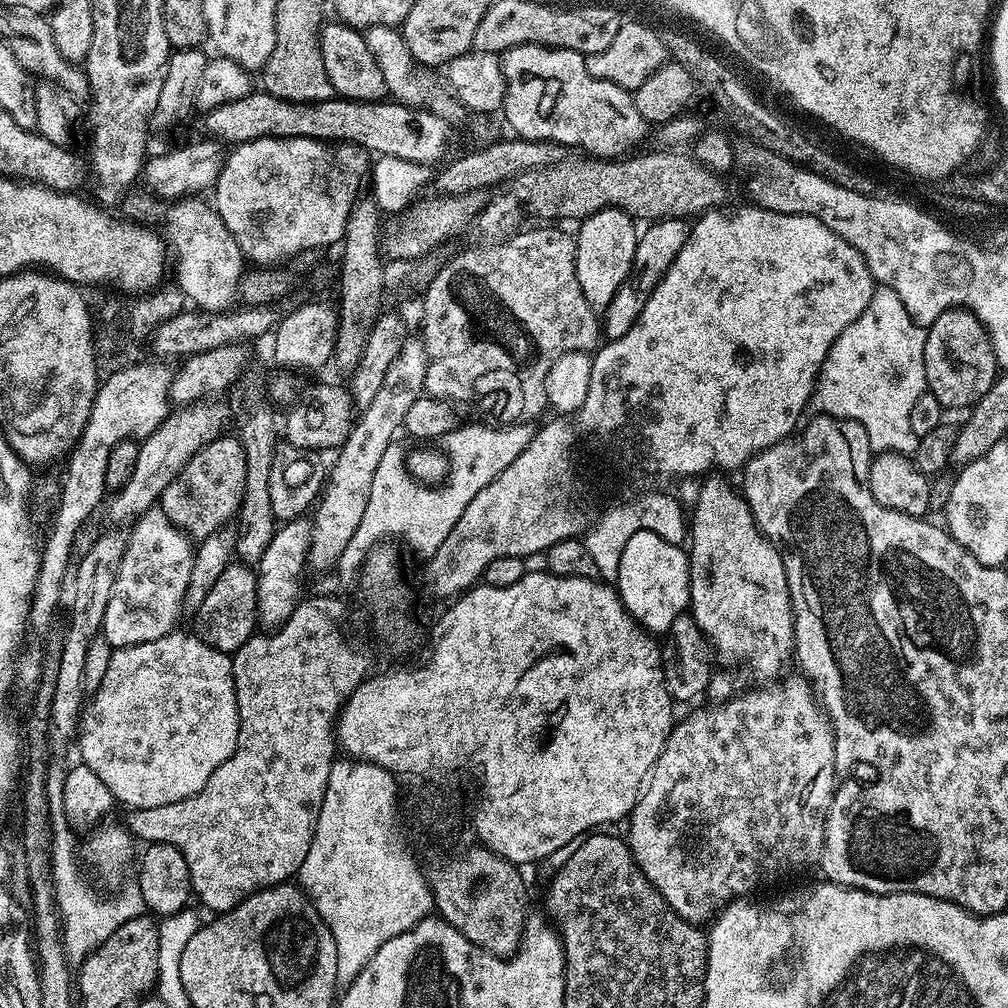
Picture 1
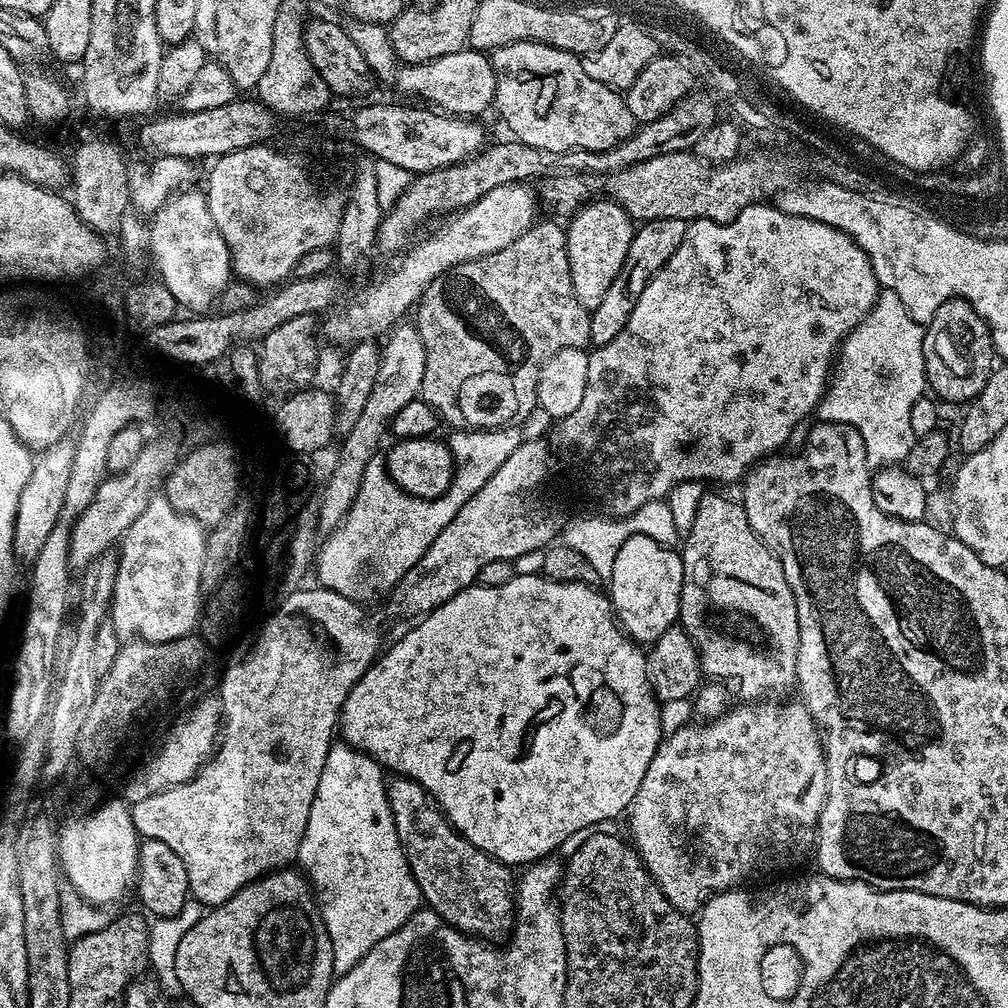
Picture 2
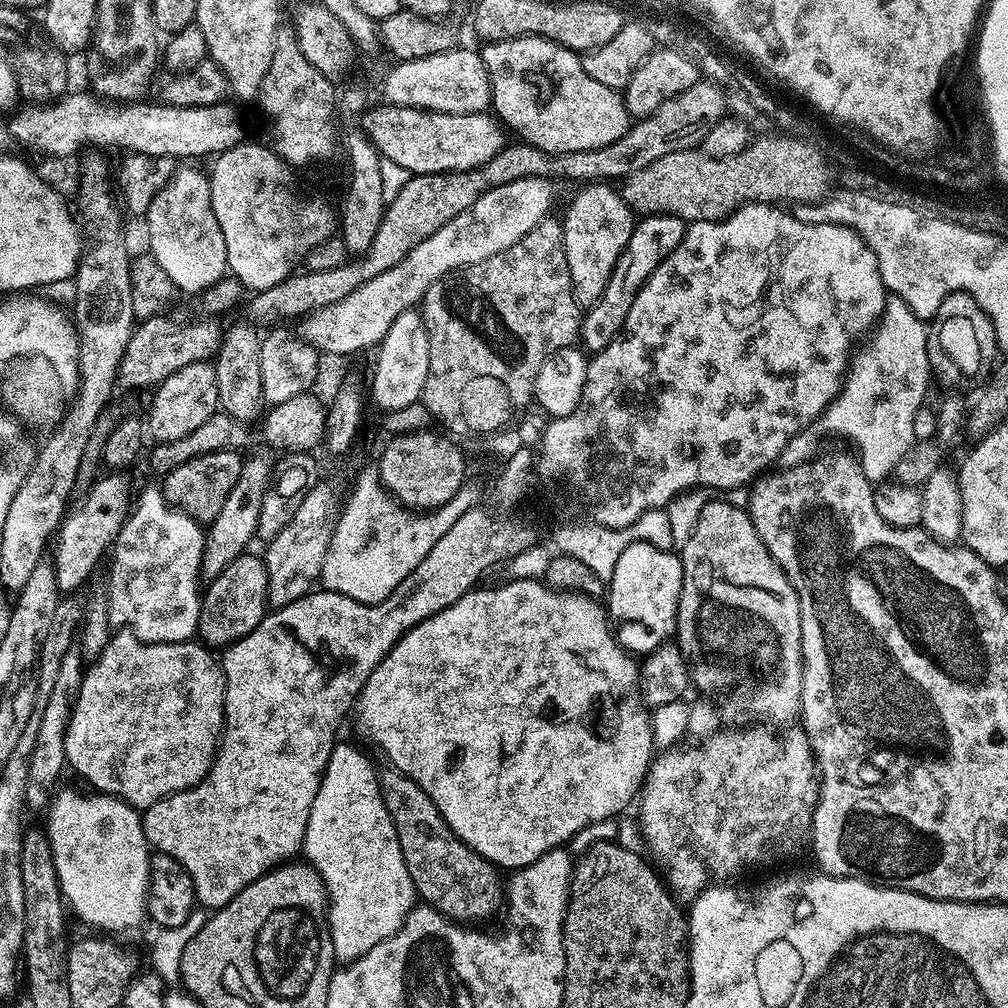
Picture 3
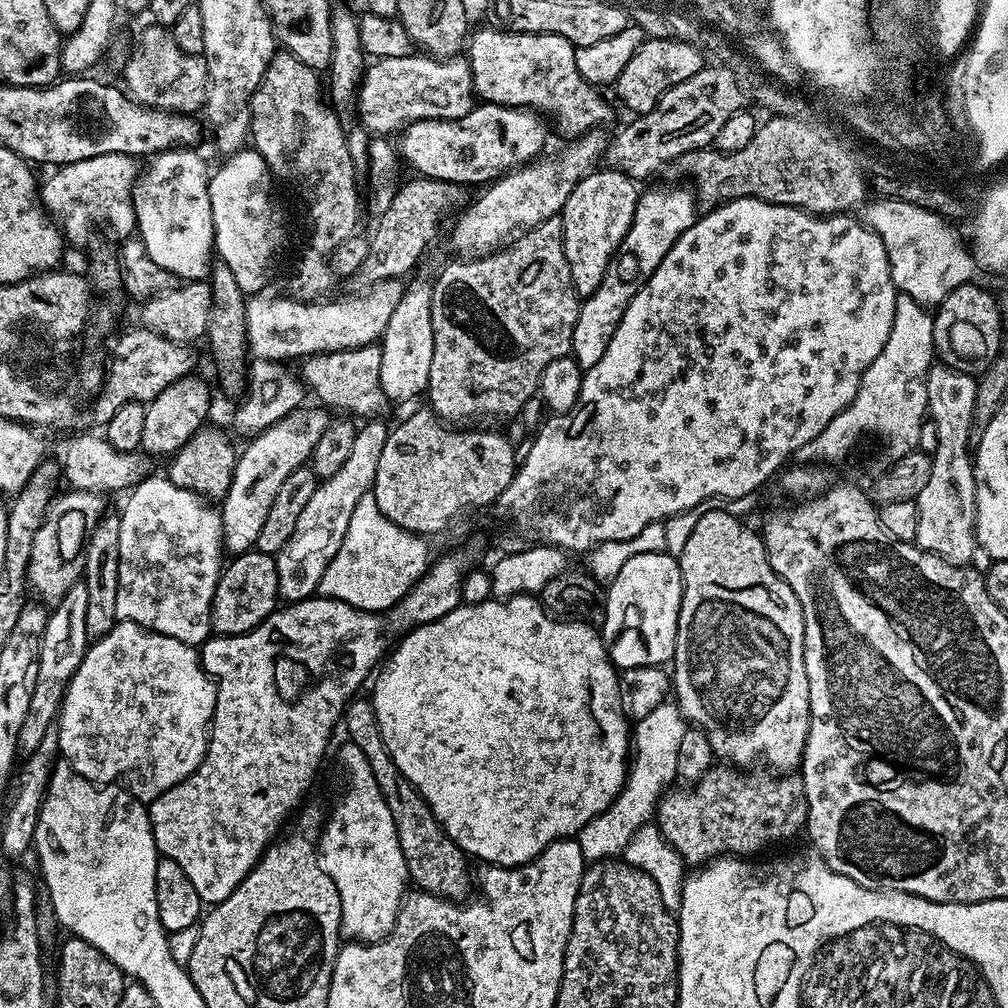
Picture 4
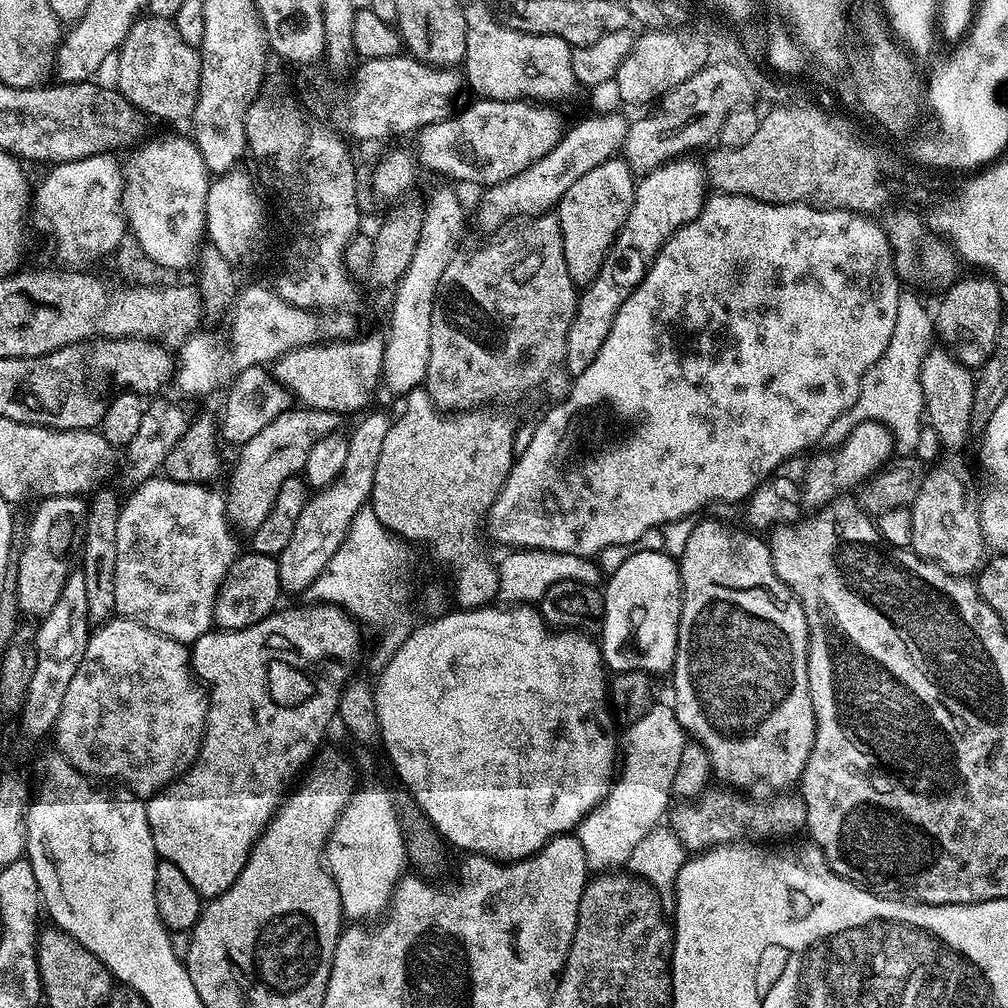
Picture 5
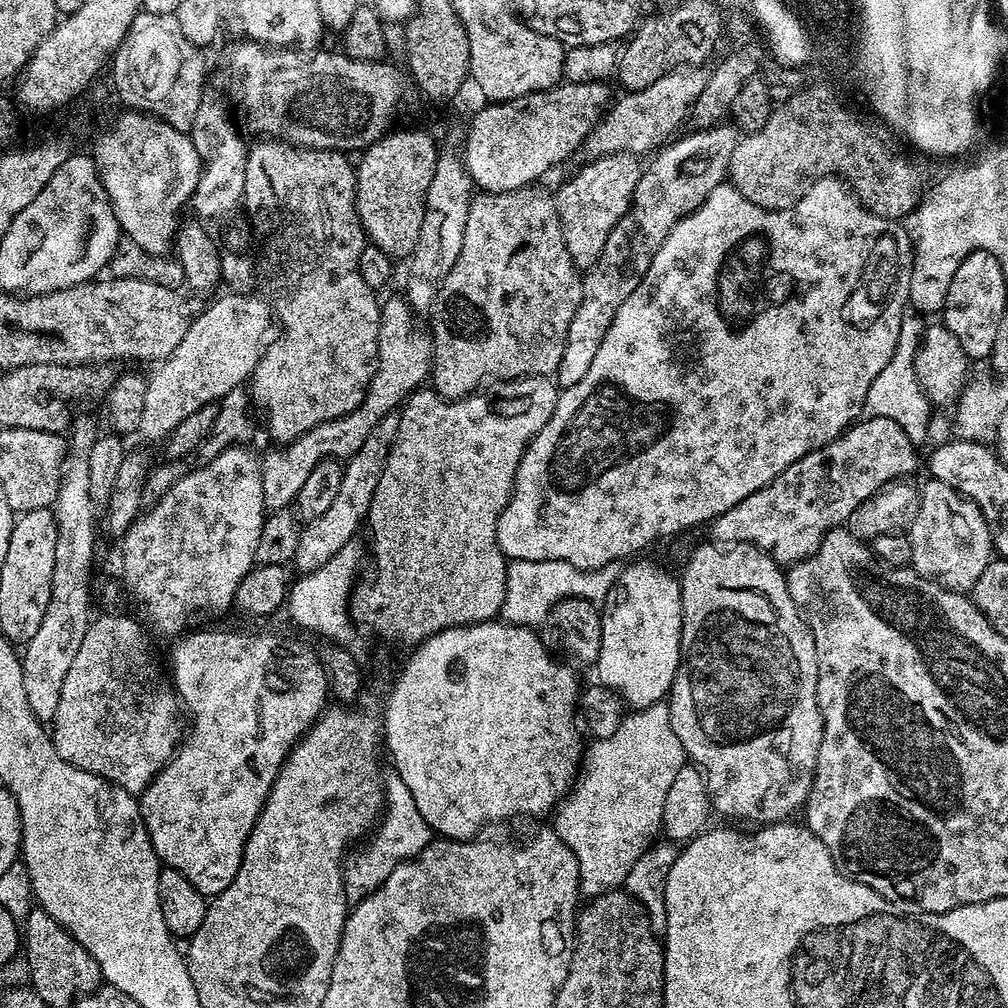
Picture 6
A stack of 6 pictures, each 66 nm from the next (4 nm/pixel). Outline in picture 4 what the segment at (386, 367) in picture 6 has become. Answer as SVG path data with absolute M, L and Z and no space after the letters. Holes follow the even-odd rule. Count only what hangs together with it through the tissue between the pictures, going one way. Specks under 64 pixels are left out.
M301 406L295 412L286 414L276 424L271 425L262 432L255 433L249 439L252 441L245 446L244 452L242 448L242 451L237 455L236 465L234 466L234 478L230 482L230 490L224 496L218 508L222 518L222 526L224 527L224 546L229 553L248 551L251 553L255 549L258 533L262 531L262 525L270 514L270 506L274 506L274 498L278 498L278 490L282 486L282 482L286 482L286 478L290 478L290 474L296 468L303 468L311 461L313 448L330 421L327 411L321 410L319 407L316 408Z

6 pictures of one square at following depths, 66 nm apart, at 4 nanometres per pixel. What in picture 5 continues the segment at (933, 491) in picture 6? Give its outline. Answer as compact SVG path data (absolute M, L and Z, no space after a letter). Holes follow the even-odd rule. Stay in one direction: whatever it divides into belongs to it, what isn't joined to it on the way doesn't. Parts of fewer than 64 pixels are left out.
M948 468L930 471L921 482L918 496L910 507L912 513L912 547L911 551L930 564L936 564L952 576L971 577L985 563L986 545L980 521L980 500L972 493L972 488L964 480L959 480Z

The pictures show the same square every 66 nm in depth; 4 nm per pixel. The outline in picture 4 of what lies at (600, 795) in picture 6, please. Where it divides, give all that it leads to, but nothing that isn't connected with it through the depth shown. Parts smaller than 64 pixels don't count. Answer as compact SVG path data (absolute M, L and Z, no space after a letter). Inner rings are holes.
M675 702L660 704L658 710L650 710L646 718L635 721L634 747L630 752L628 779L624 782L624 789L616 795L616 801L605 812L594 817L578 834L585 861L599 862L619 857L635 832L653 819L669 787L667 784L677 777L678 754L685 727L685 718Z

